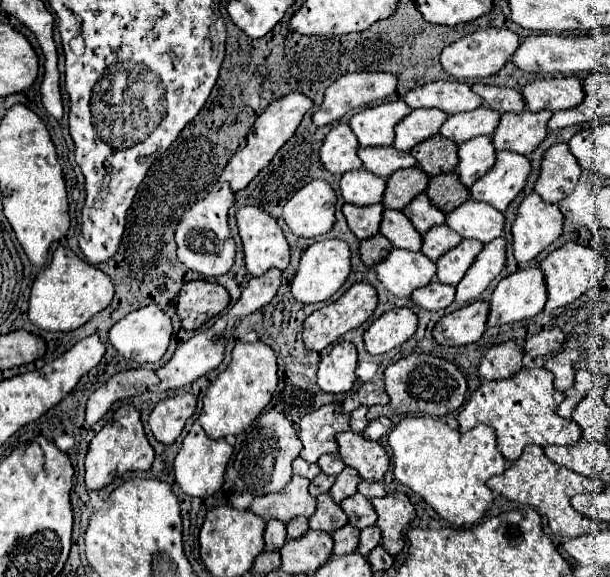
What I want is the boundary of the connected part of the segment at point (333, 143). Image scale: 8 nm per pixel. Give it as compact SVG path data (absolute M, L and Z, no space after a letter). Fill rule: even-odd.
M335 125L323 145L321 145L321 161L323 167L333 173L333 175L343 175L347 171L359 169L361 167L361 159L357 157L357 137L351 131L349 125Z

